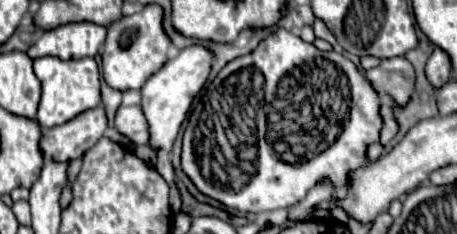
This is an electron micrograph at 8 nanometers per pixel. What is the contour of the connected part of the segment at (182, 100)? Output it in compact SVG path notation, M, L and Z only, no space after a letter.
M200 44L188 46L188 48L180 50L174 58L170 58L142 86L142 110L144 110L144 116L146 116L148 126L150 126L150 146L158 152L158 172L162 174L162 178L170 186L170 206L172 208L176 208L176 204L182 204L182 198L180 198L180 192L176 186L176 176L174 176L168 154L170 154L172 144L178 136L178 130L180 130L180 126L182 126L182 122L184 122L184 118L192 106L192 100L202 90L204 82L208 80L212 62L214 62L214 52L210 48L200 46Z

